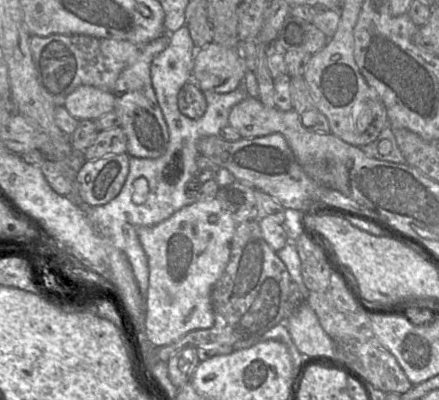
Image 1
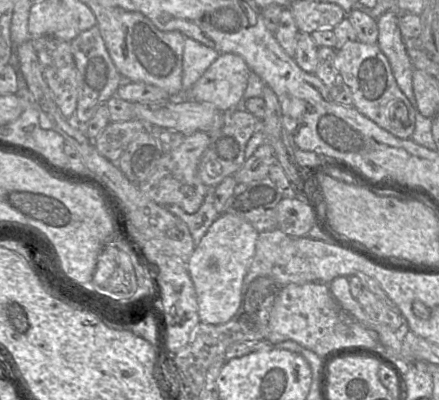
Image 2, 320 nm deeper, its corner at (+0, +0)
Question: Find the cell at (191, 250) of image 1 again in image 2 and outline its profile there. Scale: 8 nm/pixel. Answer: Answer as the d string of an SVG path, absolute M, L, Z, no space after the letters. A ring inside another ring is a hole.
M222 213L196 246L187 268L196 291L201 323L225 324L238 311L243 281L255 255L258 235L248 221Z

